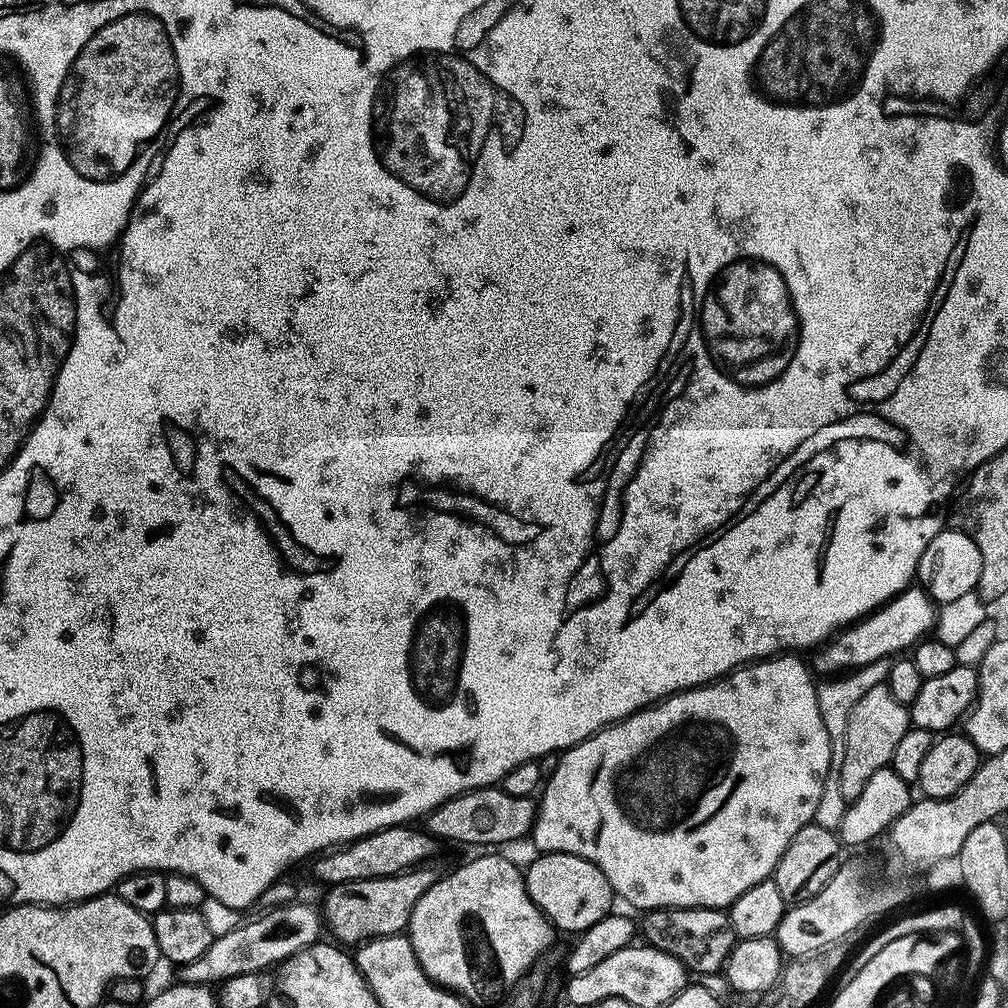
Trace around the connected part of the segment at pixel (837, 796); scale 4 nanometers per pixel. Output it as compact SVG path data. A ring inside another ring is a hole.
M891 659L879 660L865 668L858 668L841 675L839 678L828 678L818 688L818 710L822 710L822 722L826 722L826 730L830 730L832 753L830 754L830 774L822 794L822 802L818 802L818 810L814 814L815 823L823 828L839 829L842 818L846 818L846 810L850 801L842 798L842 765L846 759L846 733L850 731L850 714L854 714L854 706L870 694L870 690L883 688L889 683L888 675L892 672Z

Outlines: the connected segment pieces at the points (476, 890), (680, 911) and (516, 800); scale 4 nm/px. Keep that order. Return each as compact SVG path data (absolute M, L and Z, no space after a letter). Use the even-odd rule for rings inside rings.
M503 854L480 856L439 879L428 893L422 896L413 911L408 937L415 956L431 981L438 987L456 993L473 1005L483 1000L496 1000L504 992L504 980L515 985L529 975L536 956L552 944L554 925L528 893L525 873L515 868Z
M674 908L649 912L643 917L642 934L651 947L669 952L674 958L684 963L689 973L708 976L711 972L718 973L725 961L738 943L737 937L731 931L716 932L716 924L727 925L729 913L715 908Z
M493 786L490 788L479 788L476 792L467 792L465 796L455 796L454 799L446 801L444 805L440 808L437 808L435 811L429 813L427 817L426 826L427 831L434 838L446 842L449 840L452 844L497 844L497 846L503 846L505 844L510 843L511 840L522 840L525 839L531 833L534 827L534 821L536 818L536 814L538 811L537 805L535 803L531 804L533 801L531 799L522 797L522 796L511 796L510 794L506 794L503 790L503 787Z

